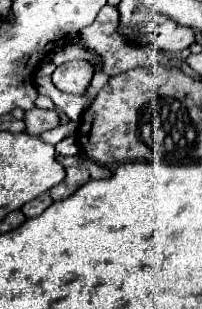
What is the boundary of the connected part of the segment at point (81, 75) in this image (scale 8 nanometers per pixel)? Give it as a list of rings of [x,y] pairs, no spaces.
[[[70,61],[70,63],[64,63],[64,65],[56,67],[56,71],[52,73],[52,81],[64,93],[84,95],[90,81],[92,81],[92,75],[94,75],[94,71],[92,71],[90,63]]]

